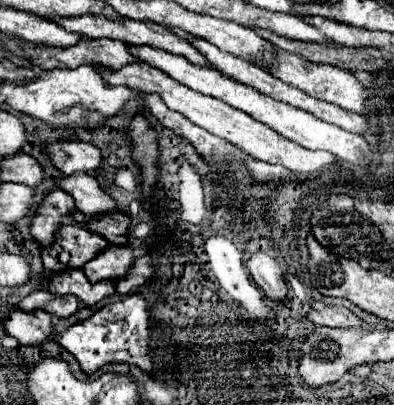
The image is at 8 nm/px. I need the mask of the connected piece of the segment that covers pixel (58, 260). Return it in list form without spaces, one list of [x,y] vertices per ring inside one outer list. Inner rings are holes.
[[[63,224],[55,244],[51,248],[41,246],[43,268],[49,272],[65,272],[71,268],[83,268],[85,262],[105,250],[109,242],[103,236],[95,236],[77,224]]]

